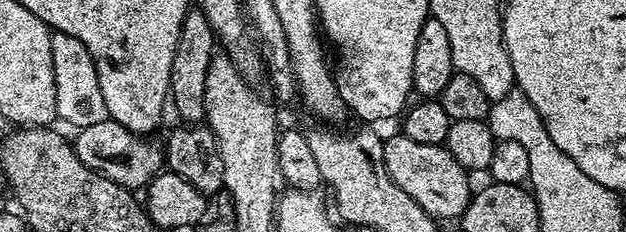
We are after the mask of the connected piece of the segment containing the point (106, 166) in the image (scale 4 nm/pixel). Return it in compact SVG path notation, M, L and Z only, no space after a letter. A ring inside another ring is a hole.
M108 118L96 125L88 125L73 136L74 152L88 169L108 177L108 181L116 181L116 185L131 189L142 189L149 184L155 175L164 167L164 151L153 143L153 138L133 135L124 125ZM139 187L139 188L138 188Z

